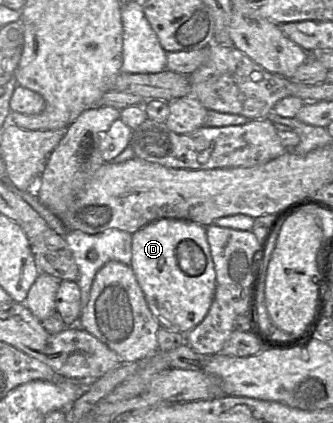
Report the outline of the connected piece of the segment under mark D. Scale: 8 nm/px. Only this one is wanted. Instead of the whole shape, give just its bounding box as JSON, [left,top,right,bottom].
[131,219,216,333]

